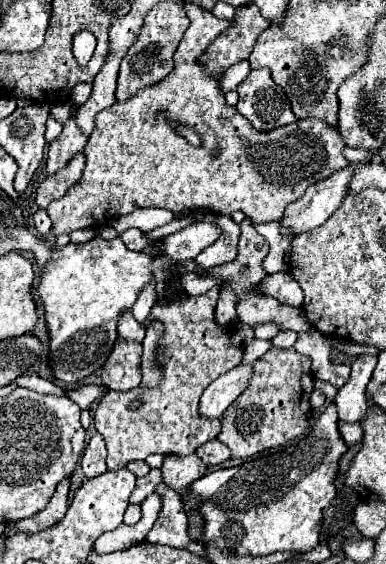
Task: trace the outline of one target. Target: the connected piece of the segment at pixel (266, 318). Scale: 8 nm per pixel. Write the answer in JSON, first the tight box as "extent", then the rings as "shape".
{"extent":[178,218,310,332],"shape":[[[246,218],[242,224],[242,234],[240,234],[240,244],[238,244],[238,256],[236,256],[236,262],[226,262],[224,266],[216,266],[212,270],[200,270],[200,266],[196,264],[196,260],[192,262],[180,262],[178,264],[178,272],[180,274],[188,274],[188,272],[194,272],[198,276],[208,276],[208,278],[220,278],[220,290],[224,288],[230,288],[236,296],[238,296],[238,304],[236,304],[236,312],[238,312],[238,318],[240,322],[248,324],[248,326],[258,326],[258,324],[266,324],[266,322],[272,322],[276,324],[280,330],[296,330],[296,332],[304,332],[310,328],[310,322],[304,314],[302,308],[294,308],[294,306],[286,306],[286,304],[280,304],[276,298],[272,296],[266,296],[262,292],[258,292],[258,284],[268,276],[268,272],[262,268],[262,262],[268,254],[268,246],[264,242],[264,238],[254,230],[252,222]]]}

